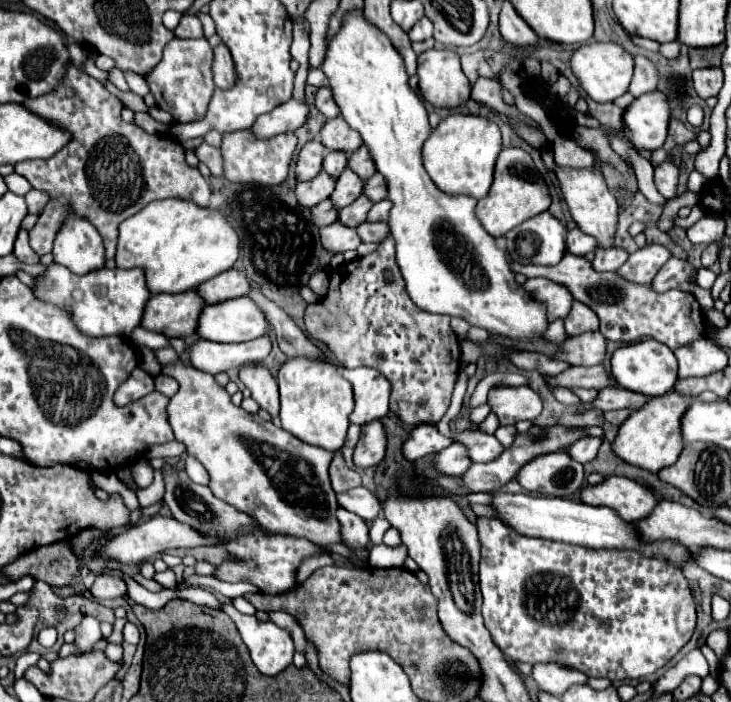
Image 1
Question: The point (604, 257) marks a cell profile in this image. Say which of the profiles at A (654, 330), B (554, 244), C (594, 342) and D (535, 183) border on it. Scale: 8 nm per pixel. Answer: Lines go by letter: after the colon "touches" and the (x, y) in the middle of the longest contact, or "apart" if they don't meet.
A: touches (600, 270)
B: apart
C: apart
D: apart

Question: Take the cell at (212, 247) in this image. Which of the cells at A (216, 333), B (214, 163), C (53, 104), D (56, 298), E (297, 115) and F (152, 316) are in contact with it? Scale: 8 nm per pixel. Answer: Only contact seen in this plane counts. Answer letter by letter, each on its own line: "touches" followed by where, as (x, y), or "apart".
A: apart
B: apart
C: touches (147, 205)
D: touches (143, 274)
E: apart
F: touches (173, 293)

